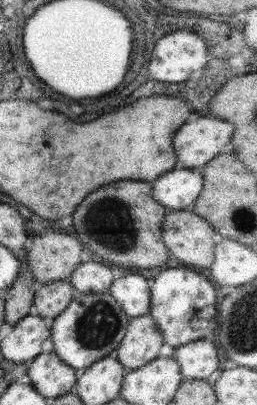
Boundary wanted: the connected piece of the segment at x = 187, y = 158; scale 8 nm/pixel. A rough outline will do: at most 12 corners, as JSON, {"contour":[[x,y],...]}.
{"contour":[[201,117],[173,137],[177,161],[200,170],[231,141],[233,125]]}

